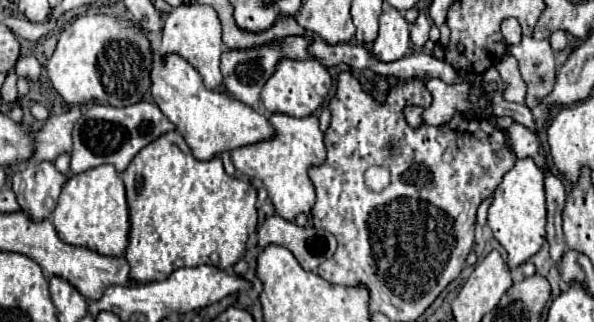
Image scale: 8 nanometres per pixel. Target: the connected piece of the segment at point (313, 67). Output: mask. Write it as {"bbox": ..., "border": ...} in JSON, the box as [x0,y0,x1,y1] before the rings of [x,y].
{"bbox":[260,60,332,118],"border":[[[280,60],[276,72],[266,82],[260,100],[262,100],[264,110],[270,114],[282,112],[288,116],[304,118],[304,116],[314,114],[320,108],[330,86],[332,86],[332,78],[322,62],[318,60]]]}

